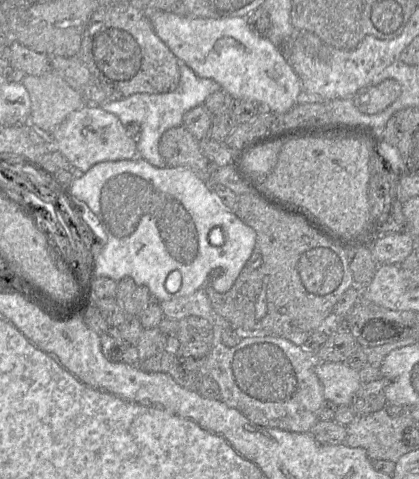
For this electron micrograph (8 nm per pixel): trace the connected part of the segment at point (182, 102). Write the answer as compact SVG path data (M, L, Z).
M180 63L180 67L179 67L179 70L180 70L180 83L179 83L179 86L172 92L167 92L167 93L160 93L160 94L134 94L132 96L129 96L127 98L124 98L124 99L121 99L121 100L117 100L117 101L107 101L105 102L104 104L100 105L99 107L104 110L105 112L107 113L110 113L110 114L113 114L115 115L119 120L120 122L123 124L123 126L125 127L126 125L130 124L130 123L133 123L131 124L132 127L133 127L133 132L134 132L134 135L132 136L132 134L126 130L126 132L129 133L130 137L135 137L136 138L136 145L137 145L137 157L140 157L144 160L146 160L148 163L150 163L151 165L155 166L155 167L158 167L158 168L167 168L169 167L166 162L164 161L164 159L162 158L162 156L160 155L159 153L159 143L160 143L160 139L162 137L162 135L169 129L171 128L174 128L174 127L178 127L180 125L182 125L182 121L183 121L183 116L188 112L190 111L191 109L197 107L197 106L200 106L200 105L203 105L203 103L205 102L205 100L207 99L208 96L210 96L211 94L213 94L214 92L218 91L221 89L220 85L218 83L216 83L215 81L211 80L211 79L207 79L207 78L201 78L199 76L197 76L195 74L195 72L189 68L187 65L185 65L184 63Z

